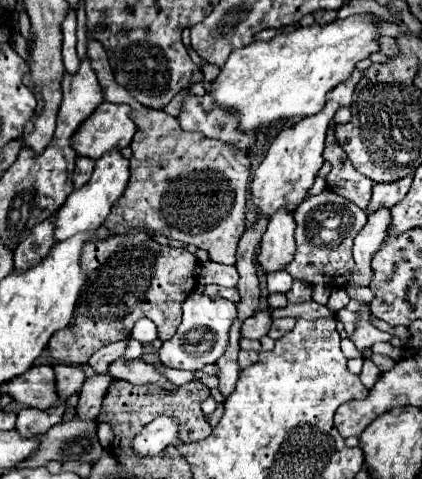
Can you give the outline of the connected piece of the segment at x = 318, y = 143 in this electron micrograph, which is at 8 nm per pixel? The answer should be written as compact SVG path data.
M356 68L346 82L342 82L338 88L330 92L330 96L326 96L326 106L318 116L312 116L310 120L298 120L290 128L286 126L274 136L262 164L254 172L254 180L250 186L252 202L258 212L272 216L282 206L288 206L290 210L294 210L296 204L302 202L302 198L306 196L306 190L314 184L314 178L320 166L324 164L322 152L324 152L324 140L326 140L328 126L332 122L332 116L336 114L336 110L352 104L352 92L360 78L362 78L362 72Z

